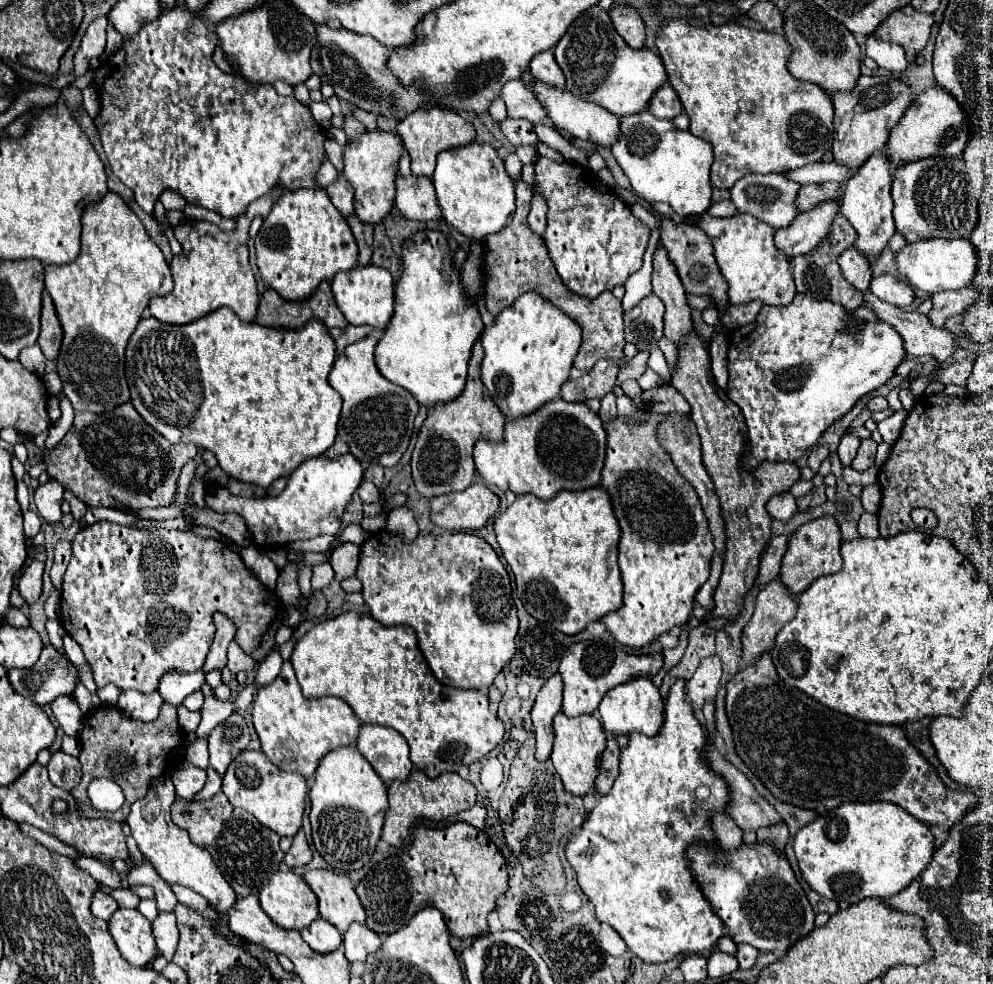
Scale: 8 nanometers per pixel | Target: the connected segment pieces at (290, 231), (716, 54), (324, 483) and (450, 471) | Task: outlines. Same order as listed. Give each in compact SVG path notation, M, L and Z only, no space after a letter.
M297 189L285 191L275 201L271 213L263 219L263 225L255 237L255 257L263 281L271 289L277 289L281 297L297 301L297 297L309 297L309 293L313 293L321 281L329 281L339 271L353 269L357 265L357 245L347 221L341 217L341 213L337 213L325 189Z
M671 17L671 19L665 19L661 29L657 31L655 45L659 49L659 55L661 55L663 63L665 63L665 69L669 73L669 83L673 85L677 95L681 97L683 109L691 119L691 127L689 127L691 133L709 141L715 149L715 161L713 161L713 167L711 167L711 183L717 189L731 189L735 185L735 181L739 181L747 173L763 173L763 175L765 173L783 173L785 169L797 169L797 167L803 167L803 165L809 165L809 163L817 163L817 161L821 161L823 153L831 149L831 143L833 143L833 101L831 101L831 95L823 87L819 87L815 83L809 83L809 81L797 81L789 73L787 59L791 55L791 47L785 41L783 35L769 33L769 31L755 31L755 29L735 25L735 23L693 25L693 21L689 21L685 17Z
M351 453L341 455L337 459L327 459L325 455L319 455L319 457L311 457L303 461L291 473L287 487L277 497L247 499L247 497L231 495L225 487L217 487L215 491L205 493L205 505L217 513L241 515L245 519L245 525L255 545L285 547L293 541L337 533L341 529L341 515L361 481L363 481L363 469Z
M479 338L473 345L465 389L453 401L433 405L419 431L411 467L413 467L415 487L423 497L435 497L467 489L475 477L475 465L473 465L475 441L479 437L499 441L499 437L503 435L505 415L499 411L499 407L495 405L495 401L491 399L489 391L481 381L481 361L483 361L483 347Z

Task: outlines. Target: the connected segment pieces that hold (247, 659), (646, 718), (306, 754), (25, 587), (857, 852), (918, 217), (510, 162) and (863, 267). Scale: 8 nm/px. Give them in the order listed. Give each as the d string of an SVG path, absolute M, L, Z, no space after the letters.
M235 641L229 643L227 649L227 667L231 673L239 673L239 671L251 671L251 667L255 665L255 659L251 659L251 655L247 655Z
M637 677L609 689L599 705L599 713L601 713L603 729L611 731L613 735L621 735L621 733L627 735L633 731L643 735L655 735L663 725L663 699L659 695L659 689L651 683L651 679Z
M283 655L283 667L281 673L269 683L259 687L257 697L253 699L253 725L257 729L257 735L261 739L261 751L283 771L295 771L303 777L313 777L315 769L319 765L319 759L329 753L331 749L351 745L357 739L361 721L355 717L353 709L339 697L319 697L319 699L305 699L301 693L301 687L295 679L289 655Z
M31 561L31 563L25 567L23 575L19 577L17 589L19 589L21 597L23 597L29 605L35 603L35 601L39 599L39 595L41 595L41 575L43 575L43 569L45 569L45 565L43 565L41 561Z
M843 803L835 809L835 815L831 817L817 817L809 825L805 825L797 835L793 843L799 869L803 873L803 879L809 883L813 891L817 891L821 897L833 899L837 903L857 903L867 897L883 899L891 897L891 893L899 893L929 865L933 857L933 835L929 827L921 821L917 821L913 815L897 807L895 803Z
M927 157L919 161L909 161L901 163L895 171L891 195L895 201L893 217L895 217L895 227L897 231L905 237L905 241L913 243L919 239L929 239L929 237L957 237L963 239L967 237L973 227L977 225L977 199L973 193L973 185L969 181L969 175L965 173L965 161L959 157Z
M509 155L509 157L505 159L505 167L507 167L507 173L511 175L513 181L521 179L521 167L523 167L523 163L519 161L517 155Z
M855 247L847 249L841 257L839 257L839 265L841 265L841 271L845 275L845 279L859 291L867 291L869 289L869 283L871 283L871 277L873 277L873 271L871 271L871 263L869 259L857 251Z

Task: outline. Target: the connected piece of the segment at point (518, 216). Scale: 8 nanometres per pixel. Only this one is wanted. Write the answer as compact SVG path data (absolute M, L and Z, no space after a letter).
M523 181L515 183L515 197L517 197L517 209L513 213L511 223L495 233L485 237L485 293L487 293L487 309L497 315L503 307L513 305L513 301L527 291L535 291L549 299L553 305L557 305L561 311L565 311L569 317L573 317L581 329L583 329L583 343L579 347L579 355L575 357L575 367L581 371L589 371L597 359L611 359L619 363L619 367L627 367L629 359L625 359L623 347L625 347L625 335L623 335L623 319L621 319L621 301L613 297L611 291L601 293L601 297L589 299L579 297L573 291L565 287L561 281L547 247L543 243L543 237L531 231L527 223L529 213L529 201L531 201L531 189Z

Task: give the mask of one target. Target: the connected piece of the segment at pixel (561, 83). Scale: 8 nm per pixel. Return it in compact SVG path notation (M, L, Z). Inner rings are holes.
M553 49L537 53L537 57L533 57L529 67L531 67L533 77L537 77L539 81L545 81L545 83L555 85L555 87L565 87L565 77L563 77L559 65L555 63Z

